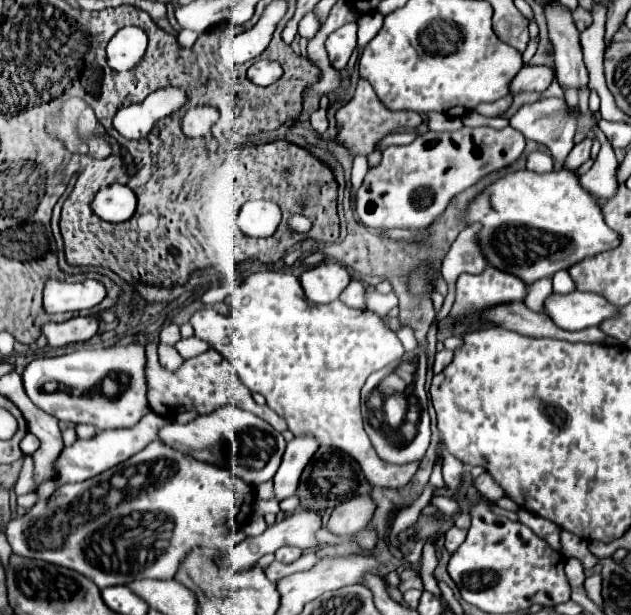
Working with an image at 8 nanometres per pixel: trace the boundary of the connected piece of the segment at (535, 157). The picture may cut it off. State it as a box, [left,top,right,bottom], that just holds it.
[527,151,553,173]

